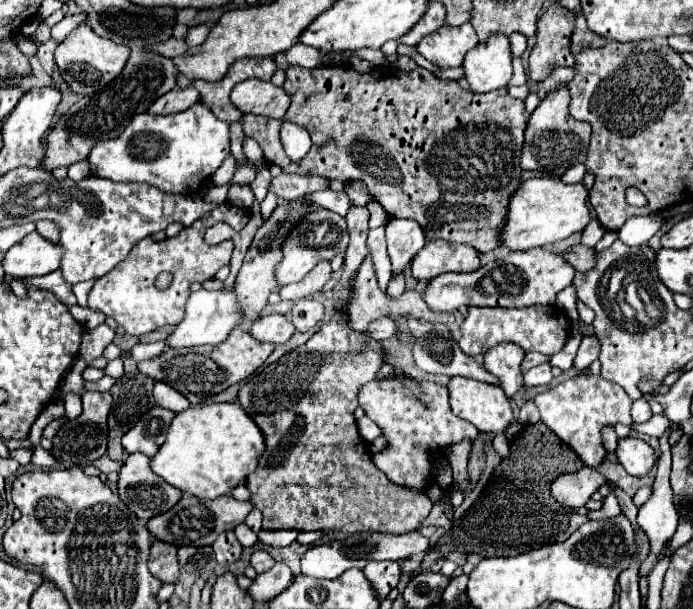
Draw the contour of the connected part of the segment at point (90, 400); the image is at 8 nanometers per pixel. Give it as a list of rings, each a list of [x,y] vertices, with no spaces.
[[[85,391],[83,393],[83,413],[67,421],[59,433],[53,437],[53,447],[51,455],[61,463],[61,465],[89,465],[107,451],[107,415],[113,399],[109,393],[97,393],[97,391]]]

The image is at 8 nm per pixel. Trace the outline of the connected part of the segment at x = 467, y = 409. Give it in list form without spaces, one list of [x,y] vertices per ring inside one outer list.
[[[451,377],[447,389],[449,389],[451,411],[457,417],[473,423],[481,433],[487,433],[487,431],[503,433],[513,423],[513,409],[511,409],[511,403],[501,387],[481,383],[475,379],[467,379],[467,377]]]

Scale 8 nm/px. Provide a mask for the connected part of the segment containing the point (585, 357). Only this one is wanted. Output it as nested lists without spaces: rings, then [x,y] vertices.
[[[583,337],[581,345],[579,345],[579,351],[577,351],[575,359],[573,359],[573,367],[575,367],[577,371],[587,369],[597,357],[599,357],[597,339],[595,339],[595,337]]]

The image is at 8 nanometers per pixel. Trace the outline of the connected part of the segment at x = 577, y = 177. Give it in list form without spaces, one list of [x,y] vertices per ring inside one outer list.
[[[577,163],[577,165],[573,165],[561,179],[563,179],[565,183],[581,183],[583,177],[585,177],[585,165],[583,165],[583,163]]]

